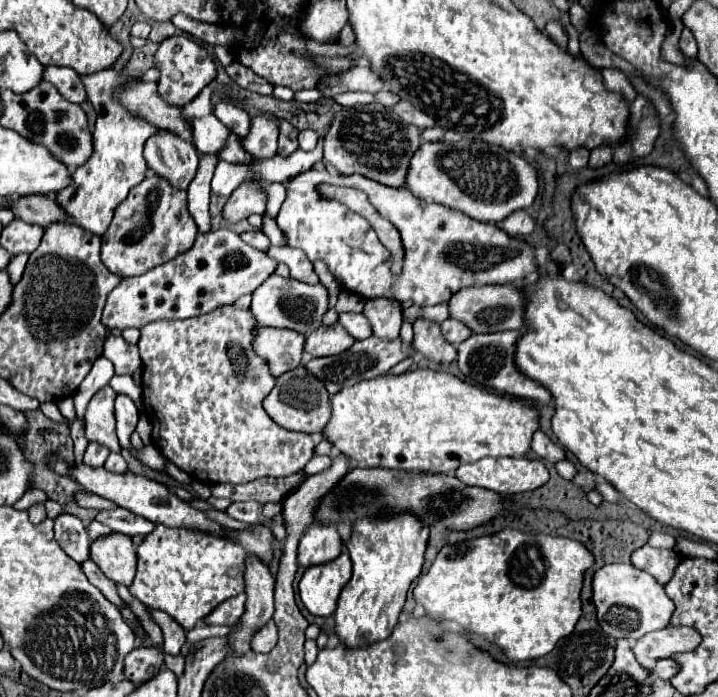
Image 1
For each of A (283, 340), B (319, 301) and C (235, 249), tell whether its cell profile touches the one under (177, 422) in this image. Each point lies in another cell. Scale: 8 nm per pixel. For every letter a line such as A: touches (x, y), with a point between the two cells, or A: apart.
A: touches (259, 355)
B: touches (253, 316)
C: touches (187, 318)

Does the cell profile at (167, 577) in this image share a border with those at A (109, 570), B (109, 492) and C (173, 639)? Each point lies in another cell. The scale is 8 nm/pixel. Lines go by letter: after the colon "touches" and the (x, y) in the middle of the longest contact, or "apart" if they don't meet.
A: touches (136, 567)
B: touches (190, 528)
C: touches (169, 616)

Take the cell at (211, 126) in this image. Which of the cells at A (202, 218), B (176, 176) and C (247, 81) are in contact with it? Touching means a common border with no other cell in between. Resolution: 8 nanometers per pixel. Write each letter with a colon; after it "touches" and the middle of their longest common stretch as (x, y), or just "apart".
A: touches (207, 153)
B: touches (194, 145)
C: apart

